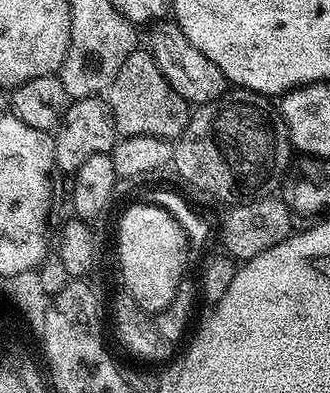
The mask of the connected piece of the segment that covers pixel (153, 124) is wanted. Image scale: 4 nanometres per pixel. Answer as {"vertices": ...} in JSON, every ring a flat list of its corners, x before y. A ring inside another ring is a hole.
{"vertices":[[136,50,128,54,124,66,120,66,120,74,116,74,108,90,109,96,110,117,117,135,122,138,151,136,174,142,184,134,190,121,191,105,184,98,180,98,180,94,176,94,149,50]]}

